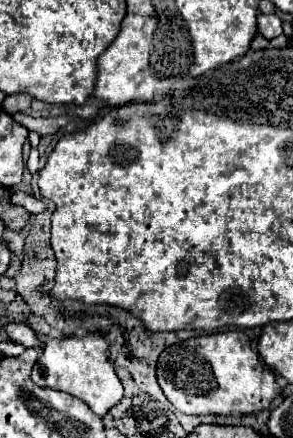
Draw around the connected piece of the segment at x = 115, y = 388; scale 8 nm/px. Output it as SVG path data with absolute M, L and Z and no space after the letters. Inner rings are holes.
M87 333L83 337L49 337L49 335L39 335L43 339L45 347L41 353L41 361L35 363L33 367L33 383L39 387L51 387L59 391L67 391L81 401L85 401L97 415L105 415L119 399L123 397L123 385L109 361L109 343L105 341L103 333Z

